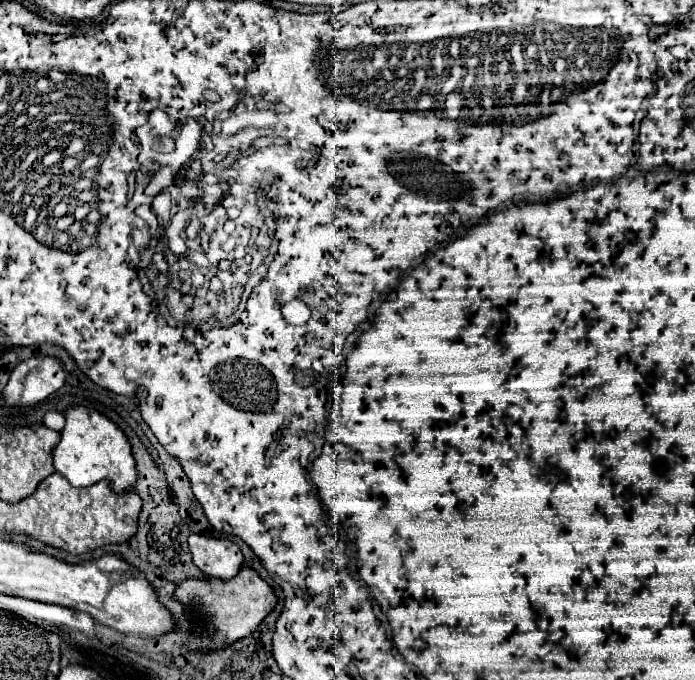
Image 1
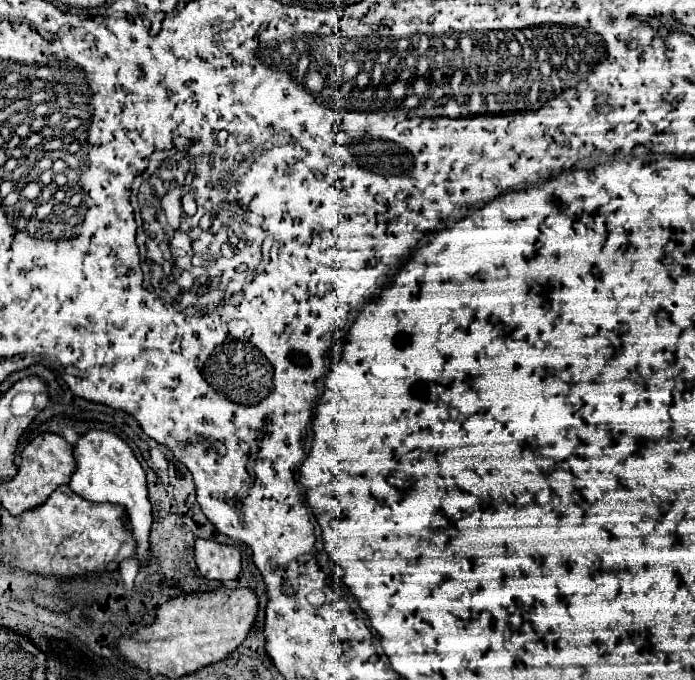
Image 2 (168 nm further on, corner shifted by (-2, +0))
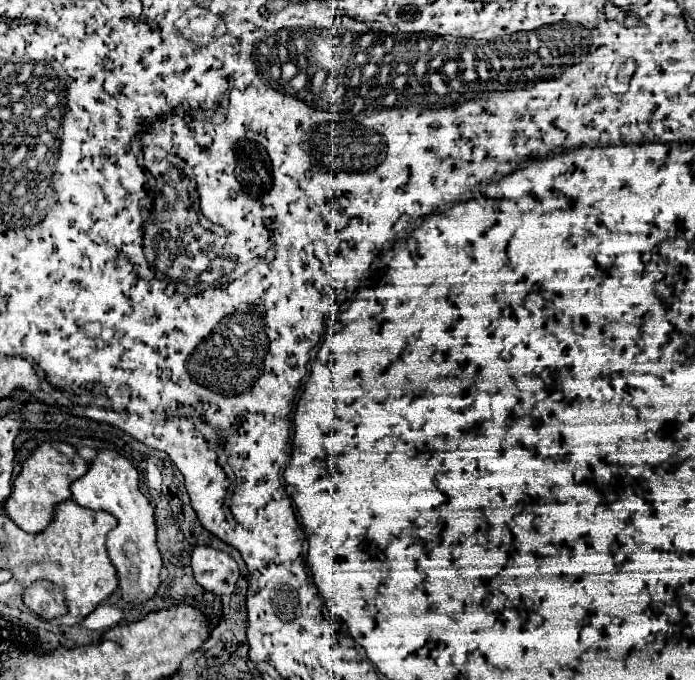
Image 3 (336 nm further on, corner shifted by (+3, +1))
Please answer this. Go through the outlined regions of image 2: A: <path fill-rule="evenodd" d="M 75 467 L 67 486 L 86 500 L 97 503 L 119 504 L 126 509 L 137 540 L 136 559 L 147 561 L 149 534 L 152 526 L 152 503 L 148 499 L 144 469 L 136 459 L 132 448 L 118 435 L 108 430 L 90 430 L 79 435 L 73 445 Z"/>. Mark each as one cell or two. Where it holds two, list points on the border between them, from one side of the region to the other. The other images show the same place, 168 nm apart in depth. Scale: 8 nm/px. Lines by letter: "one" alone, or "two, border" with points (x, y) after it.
A: one

